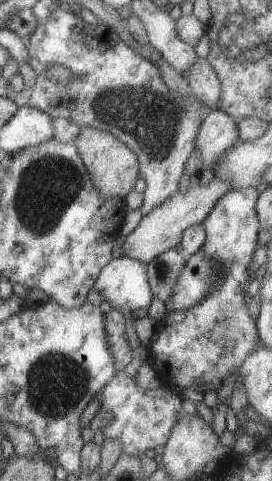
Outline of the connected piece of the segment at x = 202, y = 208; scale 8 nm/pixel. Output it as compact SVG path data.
M214 176L209 184L191 187L185 194L178 191L148 215L142 216L137 227L125 238L122 255L147 264L161 253L175 249L181 242L182 232L194 224L202 224L206 214L210 213L216 202L231 188L229 182Z

